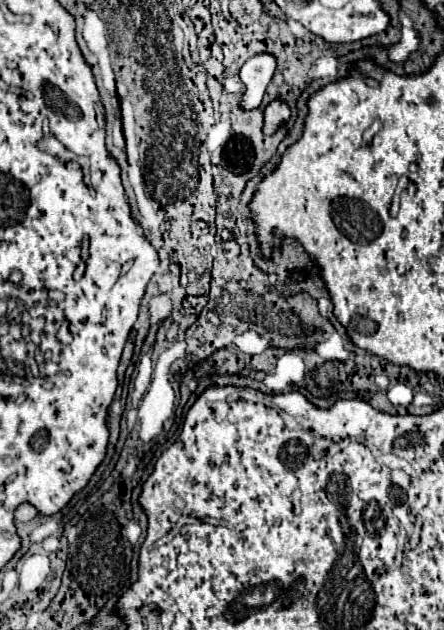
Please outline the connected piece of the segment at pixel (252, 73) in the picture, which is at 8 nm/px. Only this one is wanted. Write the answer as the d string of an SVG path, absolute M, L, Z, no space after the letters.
M253 56L251 60L247 60L243 64L241 80L247 86L247 90L243 94L241 106L245 110L253 110L261 104L265 88L275 74L275 68L277 68L277 58L275 56Z

